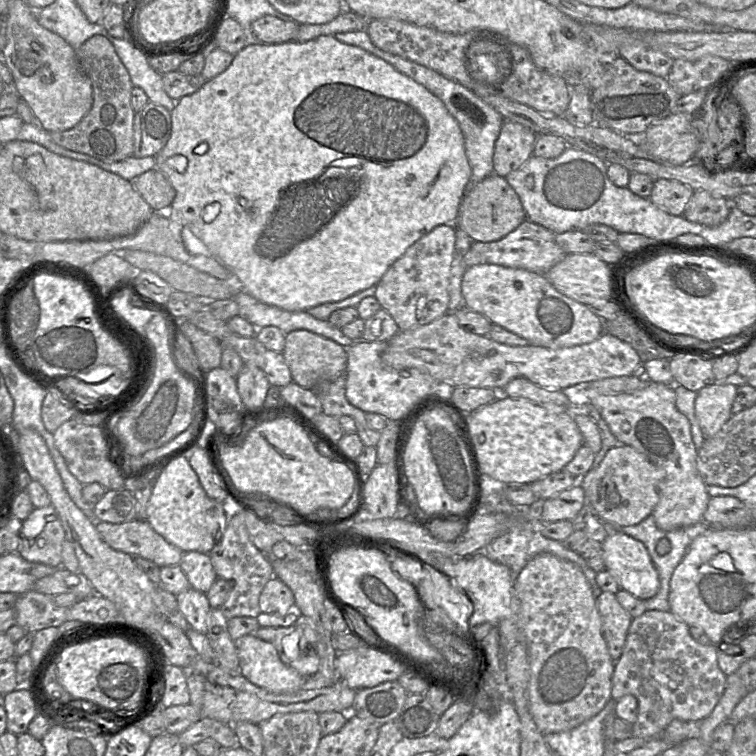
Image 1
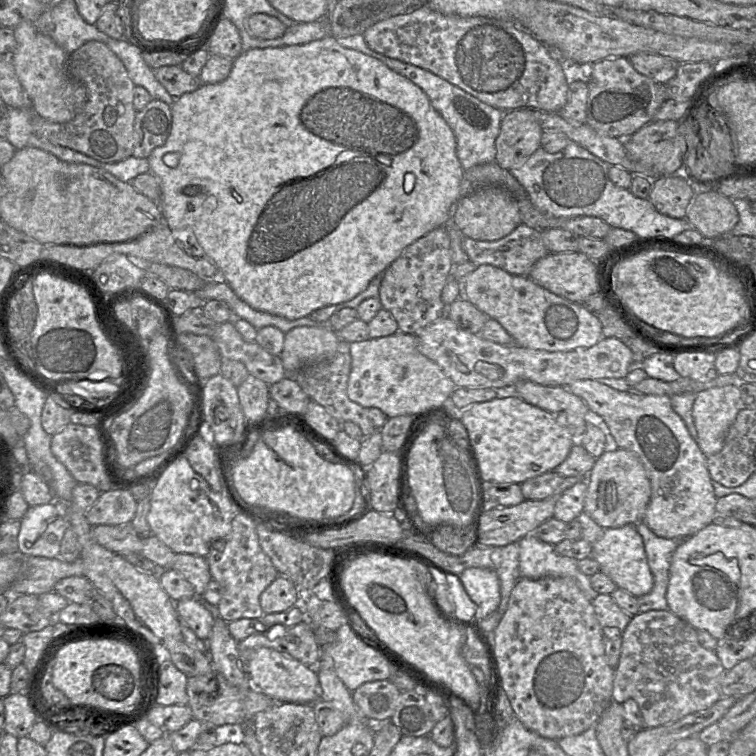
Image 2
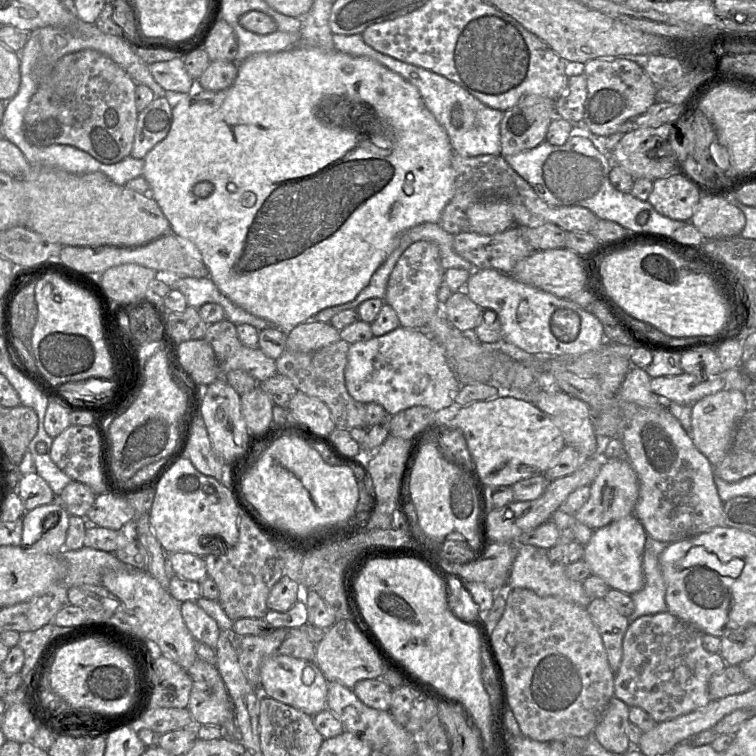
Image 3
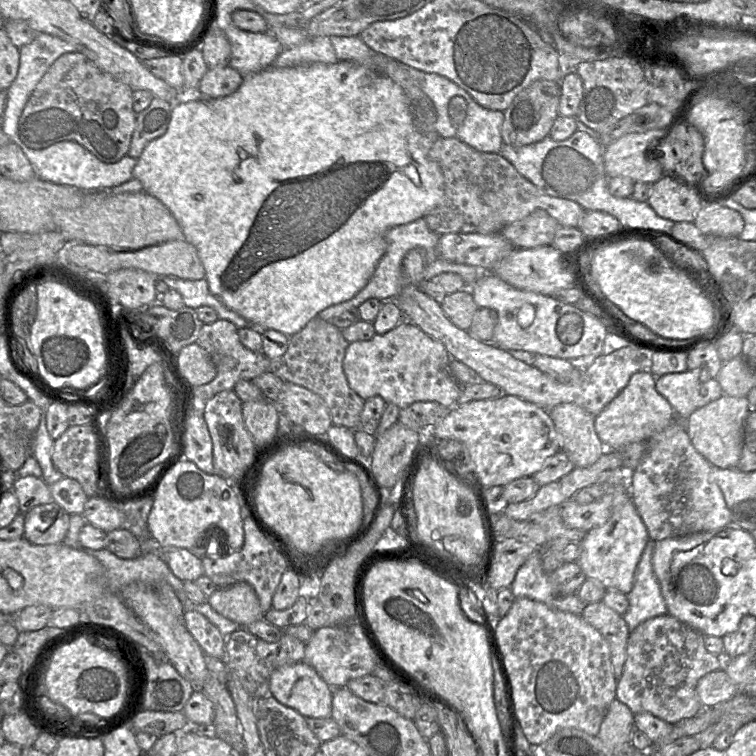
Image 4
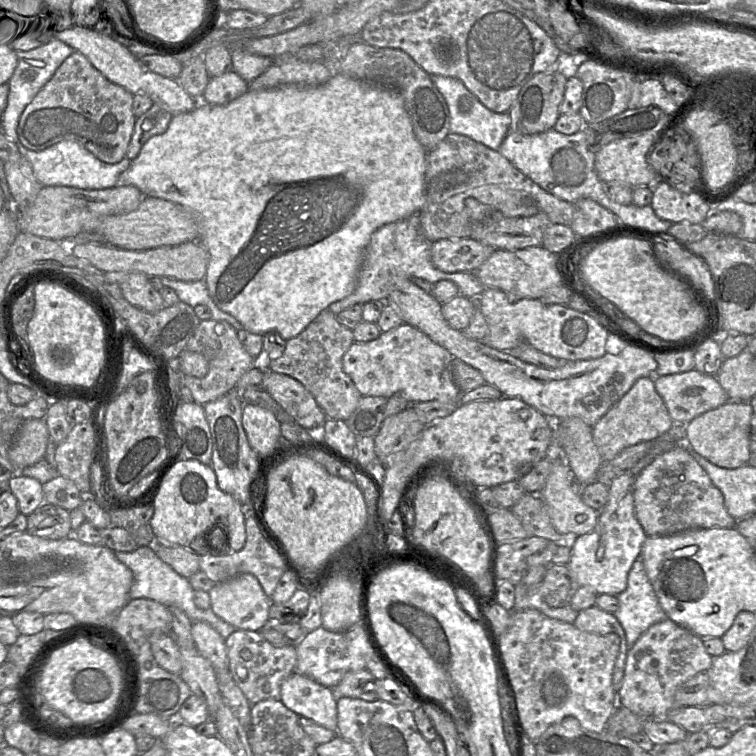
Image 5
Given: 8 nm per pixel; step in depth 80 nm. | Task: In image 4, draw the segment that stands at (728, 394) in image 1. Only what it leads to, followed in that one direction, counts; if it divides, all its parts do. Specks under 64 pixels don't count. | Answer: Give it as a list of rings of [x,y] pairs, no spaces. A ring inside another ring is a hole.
[[[723,394],[720,398],[696,409],[687,419],[686,432],[694,448],[712,465],[736,468],[741,457],[744,426],[750,413],[747,397]]]

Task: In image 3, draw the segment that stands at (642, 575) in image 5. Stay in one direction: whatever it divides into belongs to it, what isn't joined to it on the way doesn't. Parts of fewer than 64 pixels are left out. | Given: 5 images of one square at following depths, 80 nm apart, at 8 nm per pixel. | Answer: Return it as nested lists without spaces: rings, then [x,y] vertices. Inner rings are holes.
[[[647,535],[642,557],[644,587],[630,595],[634,611],[628,617],[629,622],[645,615],[668,611],[665,601],[666,584],[660,568],[659,558],[668,544],[657,541]]]

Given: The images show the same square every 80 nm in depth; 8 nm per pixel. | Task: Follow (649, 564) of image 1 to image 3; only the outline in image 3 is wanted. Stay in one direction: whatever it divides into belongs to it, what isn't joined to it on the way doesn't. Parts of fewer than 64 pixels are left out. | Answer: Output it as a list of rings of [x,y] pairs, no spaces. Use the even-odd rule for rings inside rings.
[[[635,514],[628,515],[594,530],[590,541],[584,547],[582,560],[593,575],[600,577],[610,589],[632,595],[644,587],[642,557],[647,533]]]

